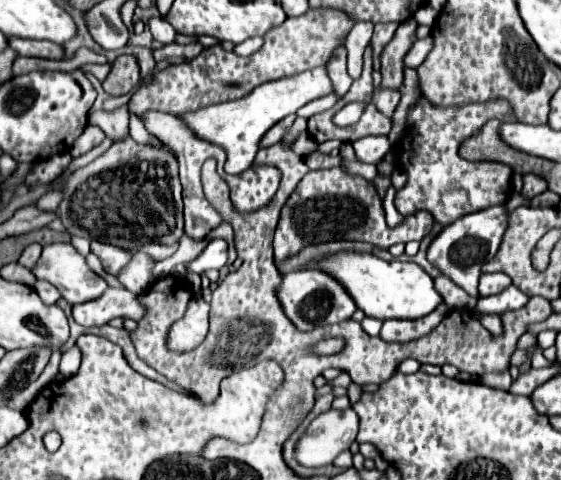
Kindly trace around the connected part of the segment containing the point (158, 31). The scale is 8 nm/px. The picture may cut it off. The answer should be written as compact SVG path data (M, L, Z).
M152 16L152 18L148 20L148 26L150 26L150 32L152 32L154 40L158 40L158 42L162 42L162 44L174 42L176 30L174 30L172 24L168 24L162 16Z

